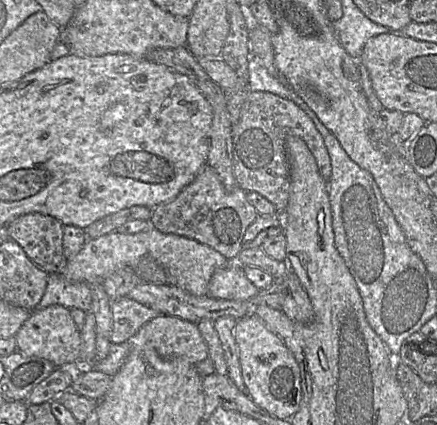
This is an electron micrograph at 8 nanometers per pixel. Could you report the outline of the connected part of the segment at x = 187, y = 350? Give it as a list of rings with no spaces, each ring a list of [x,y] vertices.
[[[159,315],[139,328],[128,341],[147,341],[163,359],[183,358],[196,365],[208,356],[208,348],[195,323]]]

